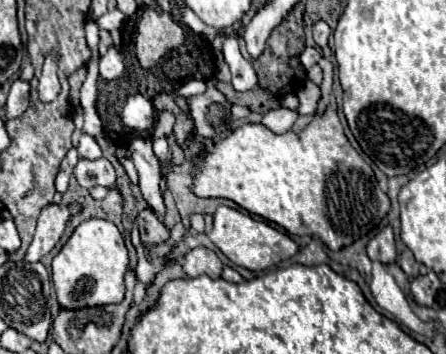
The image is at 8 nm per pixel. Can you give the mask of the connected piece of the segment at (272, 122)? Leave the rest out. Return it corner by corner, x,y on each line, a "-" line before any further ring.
277,107
277,109
271,109
267,115
263,115
261,125
265,125
267,129
271,129
273,133
281,135
281,133
291,131
291,127
293,127
295,119
297,119
297,111

